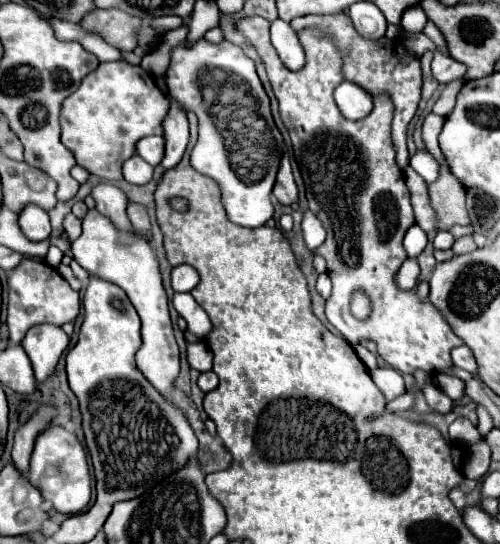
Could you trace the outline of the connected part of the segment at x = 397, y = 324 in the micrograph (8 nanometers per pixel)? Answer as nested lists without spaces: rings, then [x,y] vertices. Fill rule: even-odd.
[[[246,17],[238,21],[238,29],[246,35],[246,39],[256,47],[258,55],[266,65],[268,79],[272,81],[274,95],[280,103],[280,117],[290,133],[294,157],[302,171],[302,179],[306,183],[306,197],[308,209],[324,223],[328,233],[326,241],[316,247],[312,253],[322,255],[328,265],[328,277],[332,279],[332,297],[326,301],[326,319],[340,331],[340,335],[350,343],[358,345],[362,339],[376,343],[376,353],[396,371],[400,373],[414,373],[418,369],[436,375],[452,367],[450,349],[462,345],[462,341],[452,333],[450,325],[444,321],[436,309],[426,303],[418,301],[414,291],[400,291],[394,285],[394,275],[408,257],[402,239],[410,225],[414,225],[414,213],[410,205],[410,193],[404,183],[404,173],[396,167],[394,147],[390,139],[390,121],[392,121],[392,101],[388,95],[374,98],[374,107],[370,115],[360,121],[348,121],[340,115],[332,89],[342,83],[342,59],[336,45],[318,35],[312,29],[304,29],[302,33],[302,47],[308,49],[306,63],[300,71],[290,71],[282,59],[276,55],[276,49],[270,43],[270,23],[262,17]],[[364,291],[370,297],[370,315],[366,319],[352,317],[350,301],[352,293]]]

